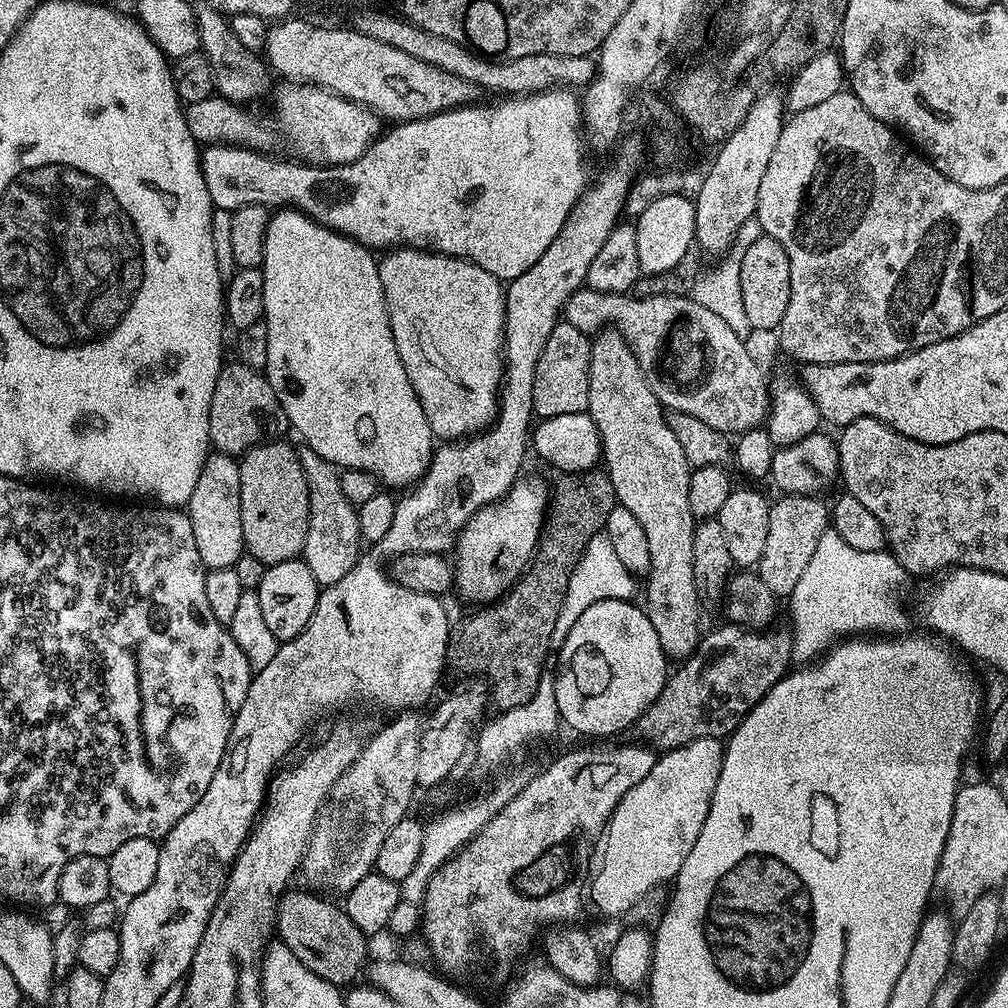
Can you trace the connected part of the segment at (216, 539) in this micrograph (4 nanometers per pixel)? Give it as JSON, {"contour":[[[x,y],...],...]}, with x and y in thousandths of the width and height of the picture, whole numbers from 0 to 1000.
{"contour":[[[211,447],[196,470],[192,490],[188,490],[185,501],[188,522],[192,522],[192,539],[196,541],[196,554],[200,554],[203,564],[233,563],[236,554],[242,551],[240,534],[240,498],[238,497],[238,462],[235,453],[225,452],[223,448]]]}

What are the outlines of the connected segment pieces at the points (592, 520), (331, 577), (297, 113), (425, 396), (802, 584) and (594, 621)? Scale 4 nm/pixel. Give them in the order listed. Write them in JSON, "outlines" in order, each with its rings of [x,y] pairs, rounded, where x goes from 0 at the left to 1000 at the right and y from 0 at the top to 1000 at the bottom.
{"outlines":[[[[594,463],[586,464],[584,468],[562,468],[555,475],[552,484],[550,480],[546,488],[546,499],[542,505],[536,538],[532,542],[528,559],[497,594],[479,605],[472,605],[469,611],[462,612],[446,627],[447,658],[452,658],[460,667],[478,669],[486,684],[487,697],[492,697],[493,703],[496,704],[518,700],[526,696],[526,692],[530,692],[530,685],[534,685],[536,672],[542,667],[540,658],[544,655],[544,646],[549,646],[550,643],[548,637],[550,617],[554,617],[554,605],[558,605],[558,593],[562,589],[565,569],[569,569],[569,562],[573,562],[585,534],[594,532],[600,527],[605,506],[613,502],[609,482],[602,468]]],[[[305,442],[299,443],[297,450],[308,486],[308,514],[300,555],[304,562],[308,562],[308,569],[312,569],[314,579],[324,581],[347,569],[359,551],[354,501],[349,500],[343,490],[339,490],[337,468],[333,461],[323,458],[319,450],[312,450],[312,446]]],[[[275,82],[269,99],[270,119],[261,123],[245,111],[245,106],[230,103],[221,95],[212,93],[183,107],[185,125],[188,125],[188,133],[202,145],[221,141],[255,149],[270,149],[266,147],[282,142],[294,154],[291,156],[313,165],[346,163],[359,157],[361,150],[379,131],[379,119],[373,112],[313,83]]],[[[398,244],[378,253],[375,261],[391,343],[395,343],[403,375],[419,399],[419,411],[427,419],[430,434],[437,438],[455,438],[480,428],[492,415],[500,375],[501,283],[470,260],[415,246]]],[[[817,528],[784,592],[787,652],[794,657],[806,657],[830,633],[892,626],[893,601],[885,586],[897,574],[899,568],[884,548],[847,546],[829,528]]],[[[627,595],[589,597],[589,601],[565,621],[565,629],[562,629],[554,647],[556,660],[550,666],[550,674],[556,713],[579,730],[611,730],[622,722],[624,725],[653,688],[657,688],[657,681],[665,670],[665,655],[659,650],[657,637],[653,637],[653,625],[649,625],[642,606]]]]}

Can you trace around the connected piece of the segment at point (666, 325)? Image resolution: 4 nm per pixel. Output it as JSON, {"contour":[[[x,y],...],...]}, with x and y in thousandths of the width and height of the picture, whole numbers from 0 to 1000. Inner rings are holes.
{"contour":[[[580,284],[565,292],[560,301],[558,313],[563,321],[573,323],[573,327],[584,331],[590,331],[606,322],[619,332],[633,355],[633,363],[645,387],[649,387],[660,406],[688,412],[693,418],[700,419],[701,423],[719,431],[733,431],[759,420],[764,404],[763,378],[760,373],[758,377],[757,367],[742,350],[740,337],[728,331],[719,316],[712,315],[712,313],[694,303],[686,293],[632,296],[626,292],[594,290]]]}

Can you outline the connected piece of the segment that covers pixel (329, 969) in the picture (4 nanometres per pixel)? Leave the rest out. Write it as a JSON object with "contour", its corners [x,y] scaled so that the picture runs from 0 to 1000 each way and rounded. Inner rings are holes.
{"contour":[[[287,883],[278,890],[274,900],[274,924],[277,936],[291,944],[292,950],[304,958],[304,962],[312,962],[315,970],[323,970],[323,974],[334,978],[345,978],[353,967],[362,963],[366,955],[366,930],[361,928],[351,915],[341,906],[336,896],[328,897],[320,893],[320,888],[313,884],[293,885]]]}

